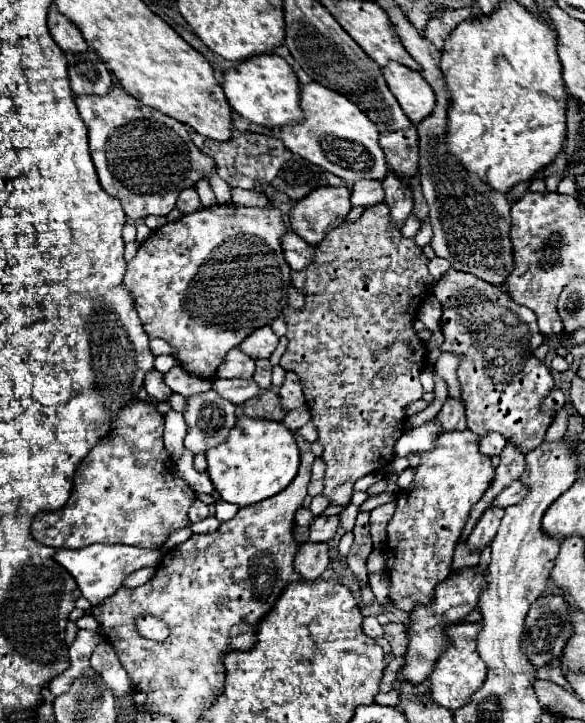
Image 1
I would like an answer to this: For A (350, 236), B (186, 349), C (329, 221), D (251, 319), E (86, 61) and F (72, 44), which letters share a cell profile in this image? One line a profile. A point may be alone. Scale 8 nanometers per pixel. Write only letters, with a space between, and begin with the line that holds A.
A
B D
C
E
F

